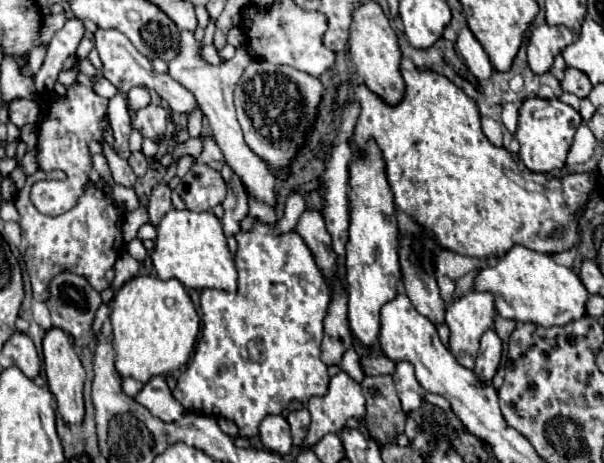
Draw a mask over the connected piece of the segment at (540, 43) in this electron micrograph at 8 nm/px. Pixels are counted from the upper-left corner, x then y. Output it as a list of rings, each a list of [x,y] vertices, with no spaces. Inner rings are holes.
[[[543,24],[533,30],[529,48],[527,48],[527,58],[529,58],[529,68],[535,74],[545,74],[551,70],[555,56],[573,40],[573,32],[569,32],[565,26],[549,26]]]

